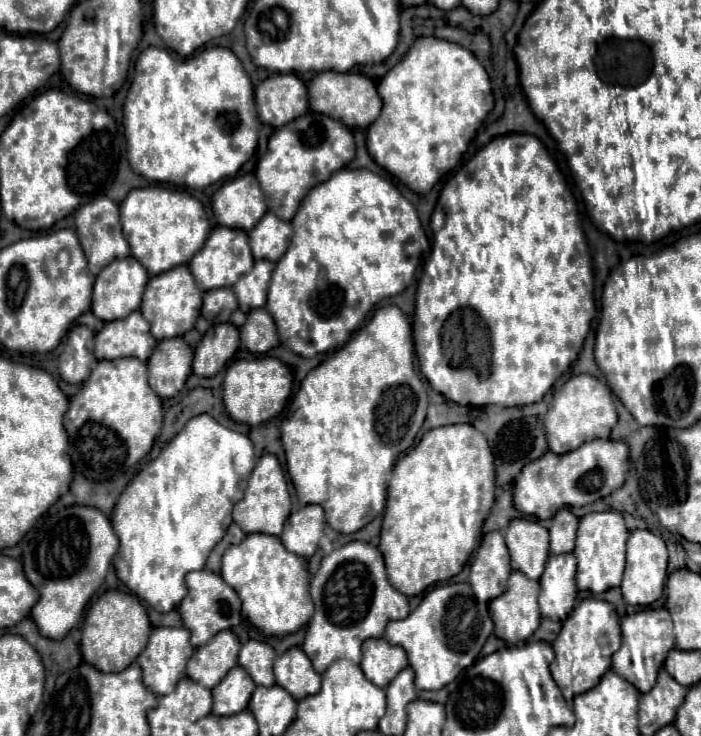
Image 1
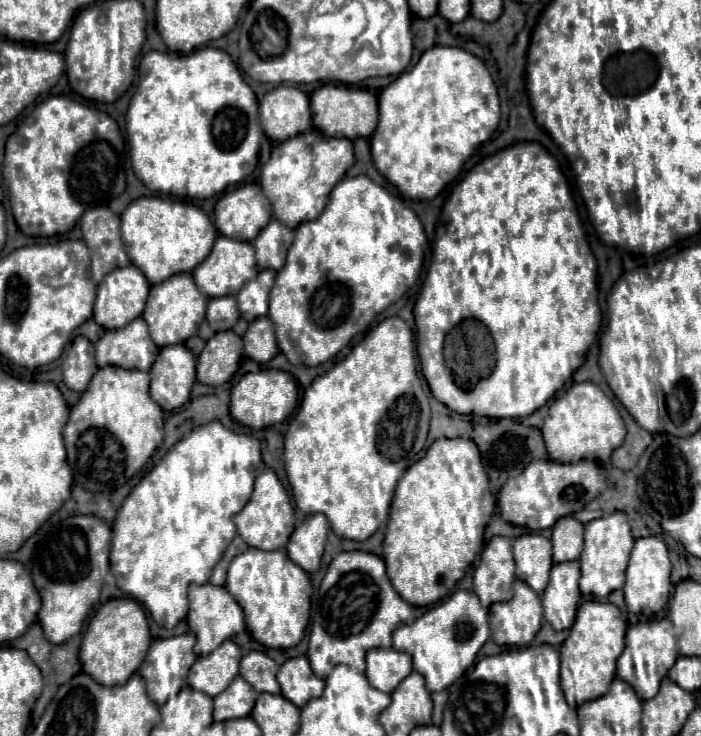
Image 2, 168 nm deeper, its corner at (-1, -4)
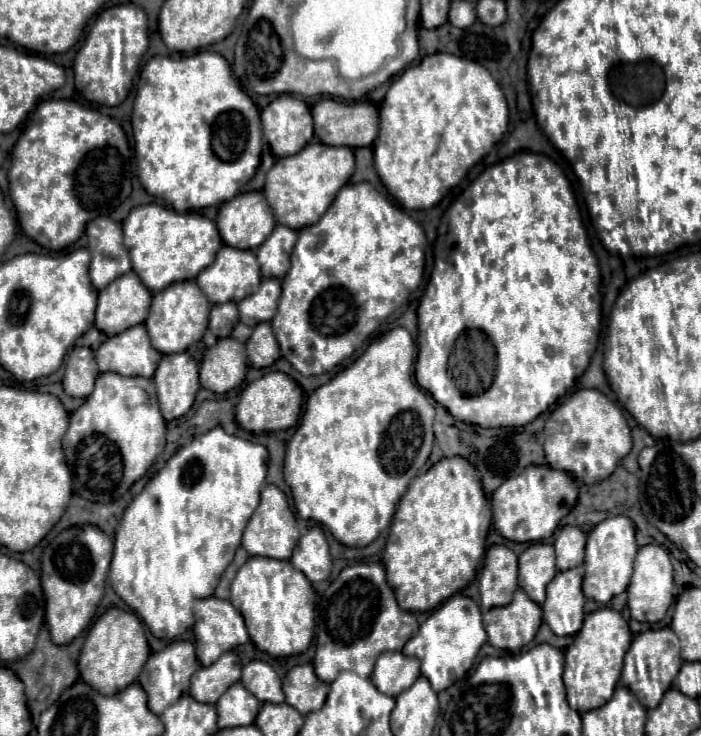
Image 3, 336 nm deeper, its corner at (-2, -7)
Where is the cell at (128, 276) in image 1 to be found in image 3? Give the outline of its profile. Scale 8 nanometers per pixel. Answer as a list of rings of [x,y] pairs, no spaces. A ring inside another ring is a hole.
[[[134,272],[118,276],[98,294],[96,328],[108,336],[116,336],[142,324],[148,316],[150,300],[150,290]]]

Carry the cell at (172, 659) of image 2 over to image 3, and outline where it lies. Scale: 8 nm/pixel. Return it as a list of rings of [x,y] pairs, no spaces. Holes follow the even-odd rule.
[[[172,642],[168,644],[164,650],[154,652],[148,662],[144,664],[144,670],[140,674],[140,684],[148,694],[148,708],[154,714],[162,714],[172,702],[176,702],[180,698],[180,694],[188,692],[188,684],[190,684],[190,676],[196,672],[198,668],[198,660],[196,660],[196,652],[194,652],[194,644],[192,642]]]

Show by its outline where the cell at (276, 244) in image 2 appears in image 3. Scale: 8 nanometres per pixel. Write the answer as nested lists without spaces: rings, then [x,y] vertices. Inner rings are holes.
[[[276,224],[272,234],[256,250],[262,278],[282,278],[288,272],[288,254],[292,254],[296,234],[296,230]]]

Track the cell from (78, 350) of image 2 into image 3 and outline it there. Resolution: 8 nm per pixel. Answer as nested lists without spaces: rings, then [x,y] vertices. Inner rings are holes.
[[[78,346],[66,358],[64,372],[64,392],[74,398],[86,398],[94,390],[94,380],[98,378],[98,366],[92,348]]]

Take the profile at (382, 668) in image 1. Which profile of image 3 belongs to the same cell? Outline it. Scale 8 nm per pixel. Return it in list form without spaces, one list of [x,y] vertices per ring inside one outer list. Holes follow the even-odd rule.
[[[382,652],[370,676],[372,684],[388,694],[398,696],[420,676],[420,660],[404,656],[402,652]]]

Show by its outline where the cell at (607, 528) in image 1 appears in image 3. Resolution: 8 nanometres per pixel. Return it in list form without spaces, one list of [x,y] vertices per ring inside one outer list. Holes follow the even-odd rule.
[[[610,516],[602,520],[590,534],[586,542],[586,560],[584,560],[584,584],[582,592],[586,598],[596,600],[598,604],[610,602],[610,598],[622,594],[628,588],[632,576],[632,564],[638,552],[634,538],[634,522],[626,516]]]

